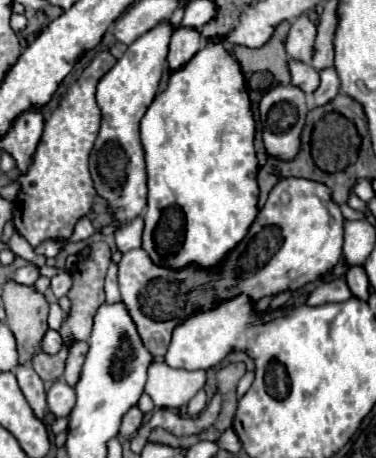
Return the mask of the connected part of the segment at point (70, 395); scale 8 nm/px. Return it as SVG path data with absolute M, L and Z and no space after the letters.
M57 380L51 390L47 392L47 406L49 406L49 412L53 416L69 416L71 408L75 404L75 392L73 388L63 382L63 380Z

